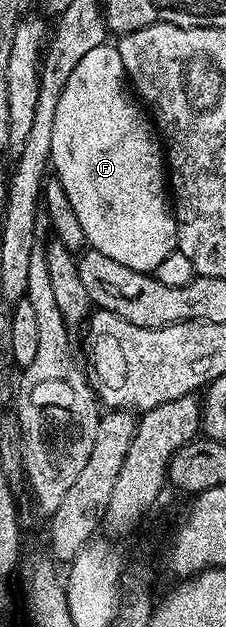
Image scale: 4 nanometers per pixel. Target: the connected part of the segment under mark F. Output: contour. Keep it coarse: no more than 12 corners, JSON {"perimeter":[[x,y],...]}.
{"perimeter":[[100,43],[49,161],[86,244],[156,272],[177,246],[163,144]]}

